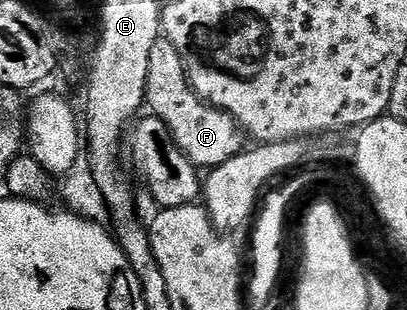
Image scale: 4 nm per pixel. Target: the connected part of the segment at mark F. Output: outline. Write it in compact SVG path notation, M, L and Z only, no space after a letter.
M160 39L153 47L153 55L149 55L145 105L154 117L161 119L161 123L169 127L177 147L181 147L185 156L200 170L210 171L221 163L229 163L229 159L236 157L245 148L245 134L239 122L224 109L208 105L191 90L185 63L177 53L177 47L173 47L173 43L165 39Z

